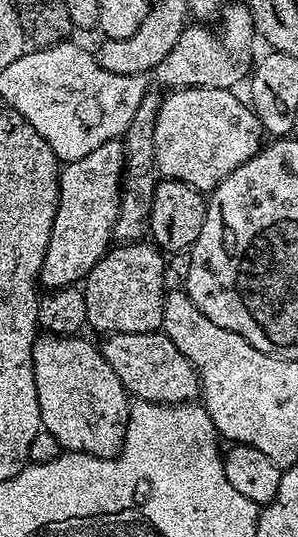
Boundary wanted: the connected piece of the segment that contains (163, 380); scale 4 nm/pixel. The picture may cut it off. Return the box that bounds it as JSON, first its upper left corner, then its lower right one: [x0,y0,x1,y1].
[101,330,200,404]

